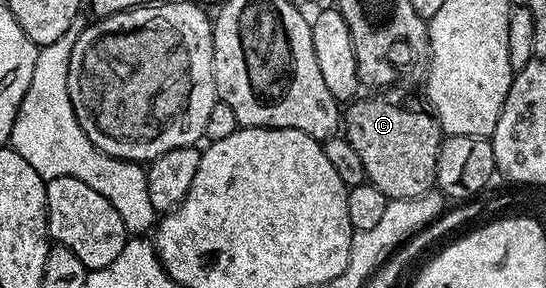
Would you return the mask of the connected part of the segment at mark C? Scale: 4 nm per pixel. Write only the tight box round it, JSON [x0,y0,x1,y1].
[344,91,444,198]

